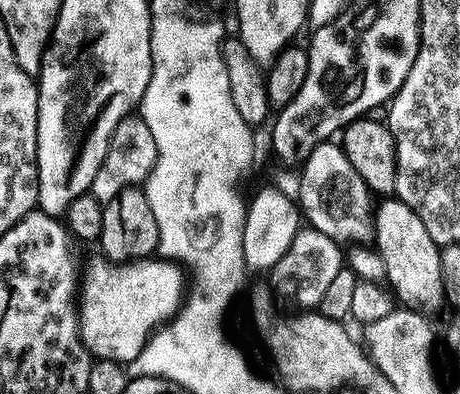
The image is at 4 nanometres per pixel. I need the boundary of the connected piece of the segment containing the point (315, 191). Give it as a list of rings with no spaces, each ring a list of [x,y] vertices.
[[[339,143],[320,144],[304,161],[299,171],[301,194],[298,207],[303,219],[326,238],[341,246],[368,246],[376,235],[373,193],[350,164],[350,158]]]

